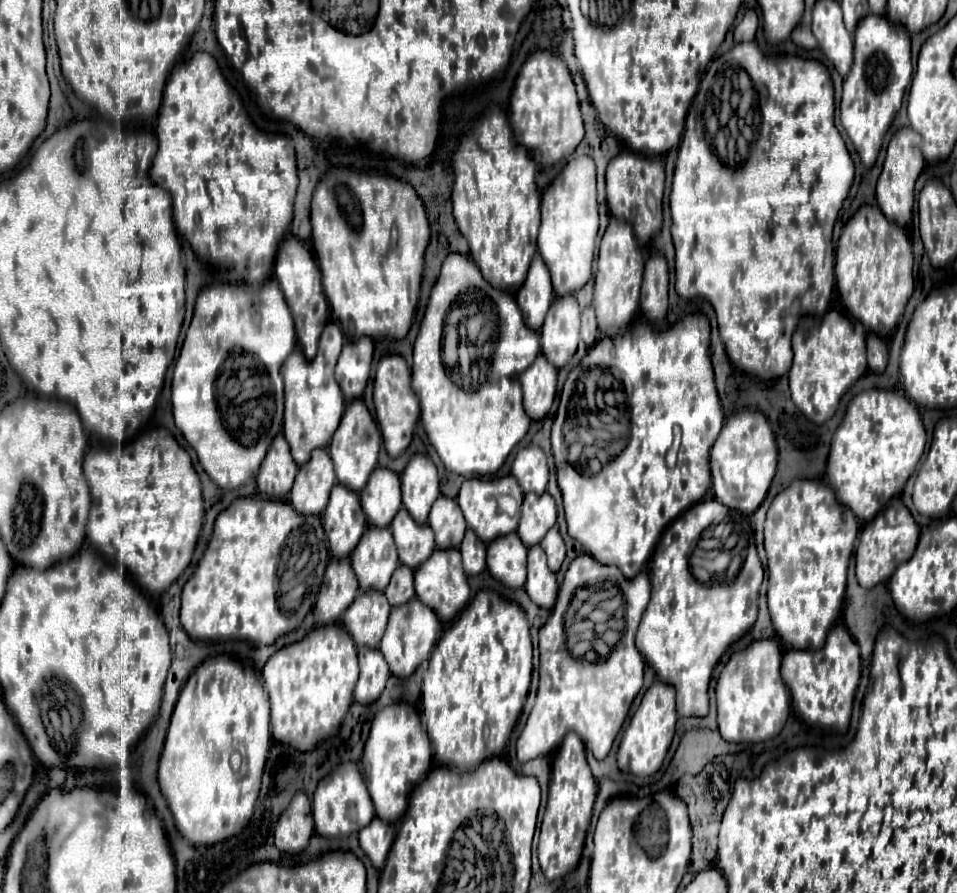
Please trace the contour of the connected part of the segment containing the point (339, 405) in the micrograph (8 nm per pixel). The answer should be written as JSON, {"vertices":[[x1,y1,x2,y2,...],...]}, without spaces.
{"vertices":[[333,322,325,326,319,342,317,356,307,362,299,348,291,352,291,356,283,364,283,380,285,380,285,420,283,420,283,436,289,442,293,460,303,466,309,462,309,454,317,450,317,446,329,446,339,422,341,414,345,412,345,398,341,394,341,388,337,386,333,378,333,368,337,362,337,356,341,352,343,334,339,326]]}

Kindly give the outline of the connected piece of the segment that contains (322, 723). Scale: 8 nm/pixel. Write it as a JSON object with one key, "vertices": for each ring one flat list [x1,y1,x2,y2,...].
{"vertices":[[323,626,311,630,301,642,277,650,263,668,263,686,271,702,271,736,275,742,289,744,301,752,311,752,315,746,335,736,353,702,353,688,359,678,357,648,341,626]]}

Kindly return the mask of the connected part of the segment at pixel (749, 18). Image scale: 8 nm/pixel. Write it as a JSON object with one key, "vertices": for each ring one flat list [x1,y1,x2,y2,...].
{"vertices":[[747,10,745,12,745,16,743,16,743,20,735,26,735,30,733,30,733,38,735,38,735,42,739,44,739,42,751,42,753,38,755,38,755,32,757,32,757,14,755,14,755,10]]}

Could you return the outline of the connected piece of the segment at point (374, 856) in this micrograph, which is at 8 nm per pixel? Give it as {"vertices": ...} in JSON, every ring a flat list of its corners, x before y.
{"vertices":[[373,818,373,822,369,826,365,826,365,830,359,832,359,844,361,850,367,854,367,858,371,860,371,864,381,870,381,866,385,864,389,846,393,844,395,838,395,828,389,822,381,822,379,818]]}

